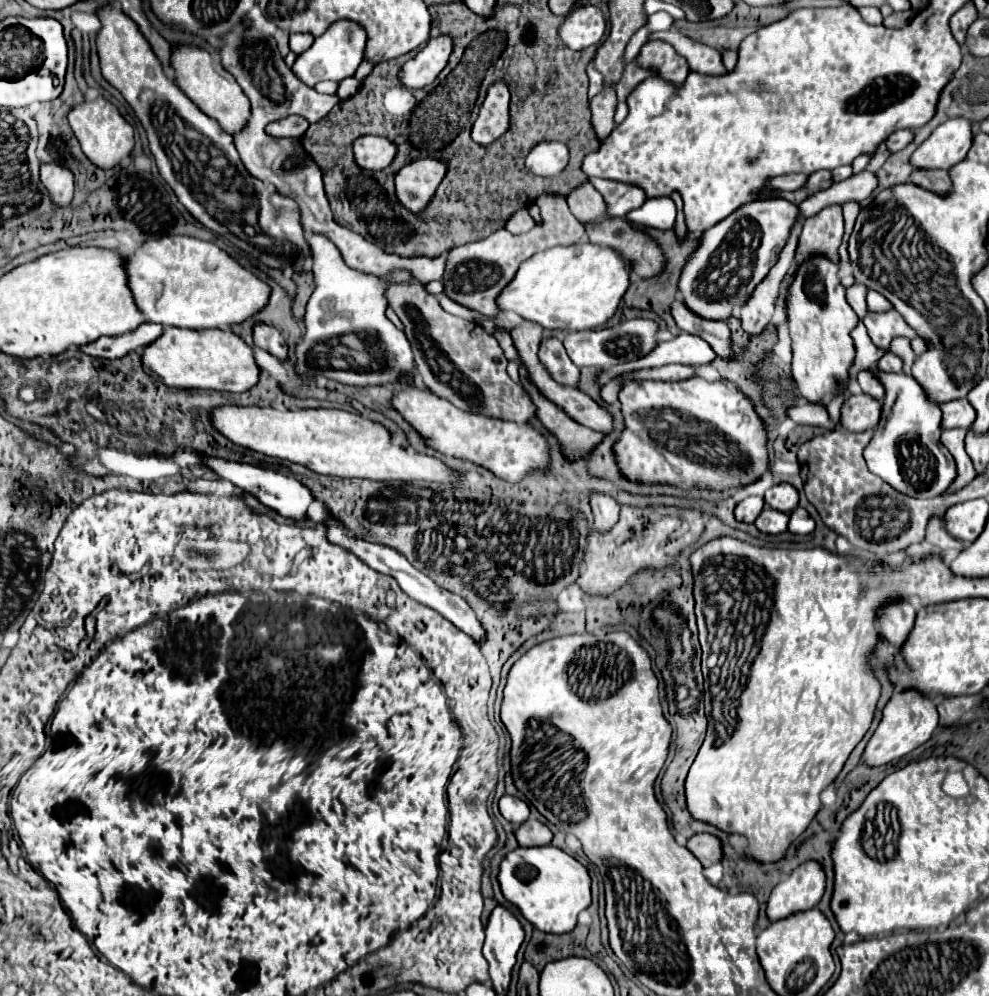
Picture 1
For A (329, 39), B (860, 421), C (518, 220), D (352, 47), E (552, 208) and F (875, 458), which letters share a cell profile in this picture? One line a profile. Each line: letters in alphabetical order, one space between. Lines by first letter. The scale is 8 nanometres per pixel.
A D
B
C
E
F

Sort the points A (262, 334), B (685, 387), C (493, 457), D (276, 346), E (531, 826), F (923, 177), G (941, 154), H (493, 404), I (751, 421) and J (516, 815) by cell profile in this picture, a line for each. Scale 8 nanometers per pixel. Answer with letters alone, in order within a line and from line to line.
A D
B I
C
E
F
G
H
J

